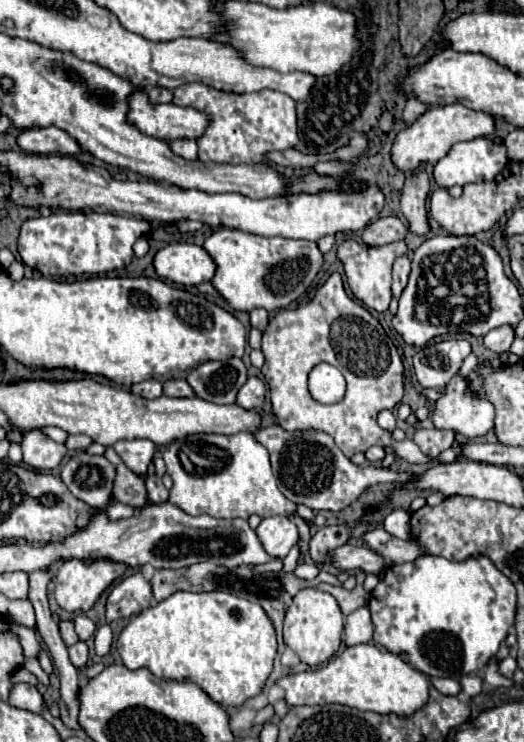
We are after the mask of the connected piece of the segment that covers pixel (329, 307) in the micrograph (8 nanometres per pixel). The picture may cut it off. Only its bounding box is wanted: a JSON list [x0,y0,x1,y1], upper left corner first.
[262,272,404,458]

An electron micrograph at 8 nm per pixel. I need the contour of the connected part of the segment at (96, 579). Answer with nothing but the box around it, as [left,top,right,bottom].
[56,560,124,612]

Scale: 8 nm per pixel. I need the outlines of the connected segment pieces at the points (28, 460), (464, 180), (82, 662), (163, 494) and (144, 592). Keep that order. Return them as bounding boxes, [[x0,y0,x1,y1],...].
[[20,430,68,470],[434,138,508,188],[68,642,88,668],[146,466,168,504],[106,572,152,620]]

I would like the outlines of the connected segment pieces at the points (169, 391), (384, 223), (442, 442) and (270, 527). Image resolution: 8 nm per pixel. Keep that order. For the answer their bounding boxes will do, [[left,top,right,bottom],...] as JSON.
[[164,380,196,398],[362,216,408,246],[414,430,454,458],[256,516,298,558]]

